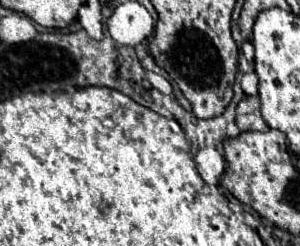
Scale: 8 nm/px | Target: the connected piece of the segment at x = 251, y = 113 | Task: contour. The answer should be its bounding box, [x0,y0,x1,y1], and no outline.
[235,96,269,132]

